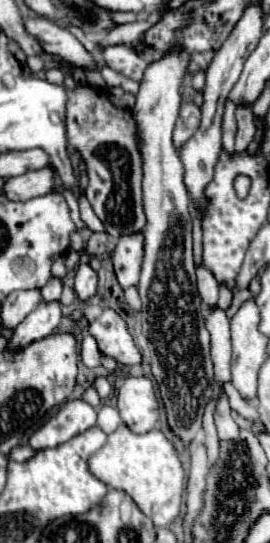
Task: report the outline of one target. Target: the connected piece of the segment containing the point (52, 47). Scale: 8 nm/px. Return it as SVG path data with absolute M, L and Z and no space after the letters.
M23 19L27 33L35 37L49 55L59 55L73 63L75 67L97 67L95 57L85 51L85 47L67 29L57 27L47 19Z

